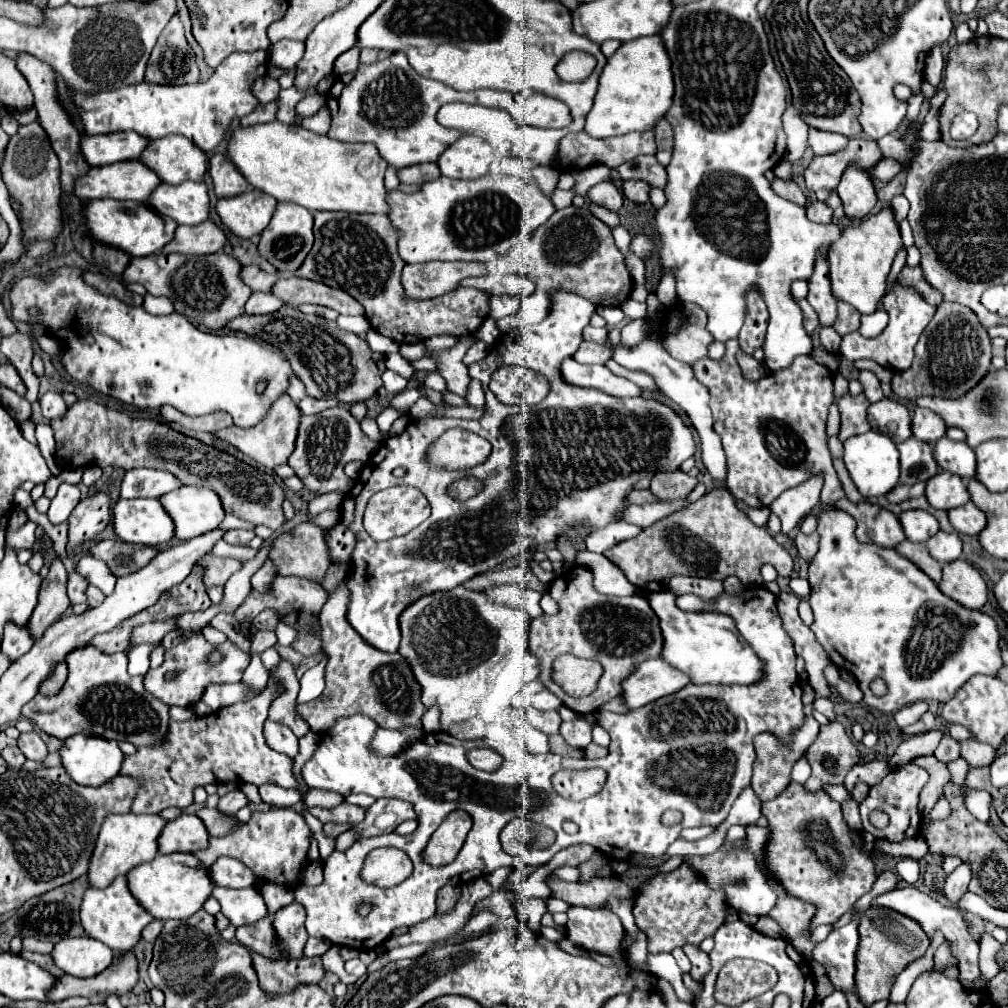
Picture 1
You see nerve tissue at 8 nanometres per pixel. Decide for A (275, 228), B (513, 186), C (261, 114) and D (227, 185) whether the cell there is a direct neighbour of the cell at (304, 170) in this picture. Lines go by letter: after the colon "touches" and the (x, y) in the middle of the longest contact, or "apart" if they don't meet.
A: touches (297, 204)
B: touches (387, 203)
C: touches (258, 123)
D: touches (238, 170)

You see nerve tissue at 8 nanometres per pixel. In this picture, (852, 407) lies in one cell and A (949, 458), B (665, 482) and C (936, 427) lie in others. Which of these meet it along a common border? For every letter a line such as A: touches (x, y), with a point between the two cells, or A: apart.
A: apart
B: apart
C: apart

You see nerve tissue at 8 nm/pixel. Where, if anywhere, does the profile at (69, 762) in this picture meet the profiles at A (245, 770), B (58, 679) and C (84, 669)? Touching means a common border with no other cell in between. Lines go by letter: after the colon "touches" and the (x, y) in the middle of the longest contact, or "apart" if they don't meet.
A: touches (121, 765)
B: apart
C: touches (91, 734)

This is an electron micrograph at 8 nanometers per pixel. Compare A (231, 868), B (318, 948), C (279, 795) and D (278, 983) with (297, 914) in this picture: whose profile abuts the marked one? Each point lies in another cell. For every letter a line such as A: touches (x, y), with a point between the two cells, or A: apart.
A: apart
B: touches (304, 946)
C: apart
D: touches (291, 959)

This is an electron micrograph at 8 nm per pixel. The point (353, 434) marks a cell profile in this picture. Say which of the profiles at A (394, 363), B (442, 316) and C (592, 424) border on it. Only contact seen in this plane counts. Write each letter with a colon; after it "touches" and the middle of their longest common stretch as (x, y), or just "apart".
A: apart
B: apart
C: touches (373, 453)

